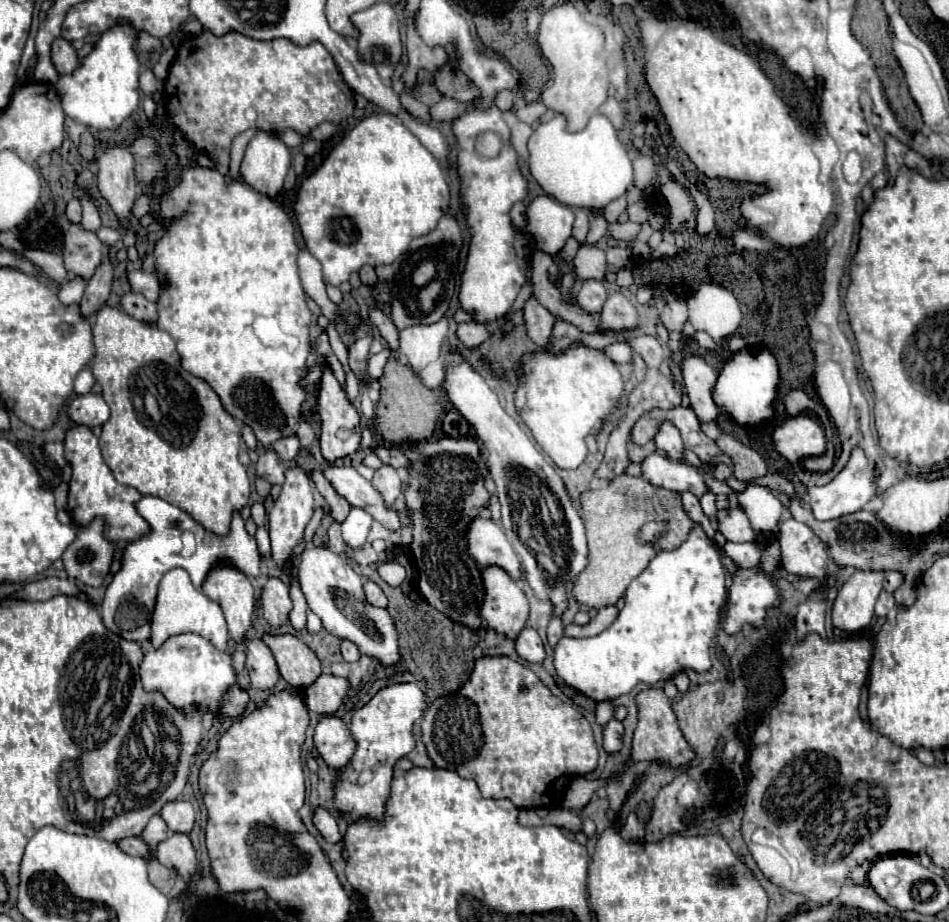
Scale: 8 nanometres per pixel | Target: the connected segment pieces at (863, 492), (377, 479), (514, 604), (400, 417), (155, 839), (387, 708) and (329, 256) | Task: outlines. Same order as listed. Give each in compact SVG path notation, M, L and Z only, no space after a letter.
M861 447L853 449L847 465L843 467L841 473L837 473L833 477L831 483L827 483L823 487L813 485L807 489L807 497L813 507L813 515L819 521L829 521L829 519L837 519L837 517L861 511L865 507L865 503L871 501L871 497L875 493L877 493L877 471L869 465L869 459Z
M383 465L381 469L375 471L375 477L373 477L373 487L385 497L385 503L387 505L393 505L393 501L401 495L401 477L397 473L395 467L391 465Z
M497 565L481 567L481 579L485 589L479 609L481 619L489 629L515 639L529 617L529 603L523 589Z
M397 359L387 361L383 375L379 379L379 385L381 385L381 399L379 399L377 409L375 409L375 429L377 429L377 433L387 443L393 443L393 445L417 443L417 441L427 439L433 433L437 419L445 411L443 393L427 389L419 381L419 377L409 367L399 363Z
M155 815L155 817L149 821L149 825L143 829L143 833L139 835L139 839L149 845L149 853L143 857L145 861L149 861L149 859L155 857L155 847L157 847L157 843L163 841L167 835L169 835L169 829L167 829L165 821L161 821L161 817Z
M395 683L383 687L365 707L355 711L351 721L351 733L357 741L357 751L351 763L343 769L343 773L339 773L341 781L335 787L335 807L341 813L347 813L351 819L381 819L389 795L393 765L415 747L411 729L413 723L423 717L425 709L427 697L417 683Z
M377 113L359 121L323 165L303 179L295 201L295 217L307 249L323 265L323 281L341 285L363 265L389 265L401 257L415 237L423 237L437 227L445 205L449 205L449 185L435 157L395 117Z

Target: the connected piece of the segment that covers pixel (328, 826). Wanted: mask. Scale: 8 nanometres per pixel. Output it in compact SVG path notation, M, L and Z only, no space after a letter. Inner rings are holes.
M317 807L313 811L313 825L315 825L327 842L336 844L341 841L342 837L341 833L339 833L339 827L337 827L337 821L323 807Z

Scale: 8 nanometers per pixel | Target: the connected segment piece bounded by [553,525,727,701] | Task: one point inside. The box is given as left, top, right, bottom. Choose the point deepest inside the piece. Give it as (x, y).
(672, 611)

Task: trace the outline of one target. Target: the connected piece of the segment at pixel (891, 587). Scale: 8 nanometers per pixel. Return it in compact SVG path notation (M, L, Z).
M887 571L887 575L885 575L885 591L887 593L895 593L903 585L903 581L905 581L903 573L899 573L899 571Z

